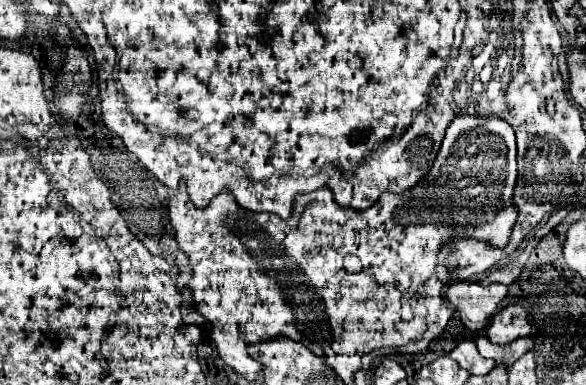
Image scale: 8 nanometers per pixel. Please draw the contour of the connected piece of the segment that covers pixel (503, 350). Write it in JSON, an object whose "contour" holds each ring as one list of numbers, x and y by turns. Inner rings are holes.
{"contour":[[485,335,477,337,477,347,479,347,479,353,483,357,489,357,489,359,495,359,497,365,505,365,505,367,511,367,523,353,531,351,533,349,533,341,531,337,521,337,519,341,513,341,511,345,491,345,487,341]]}

